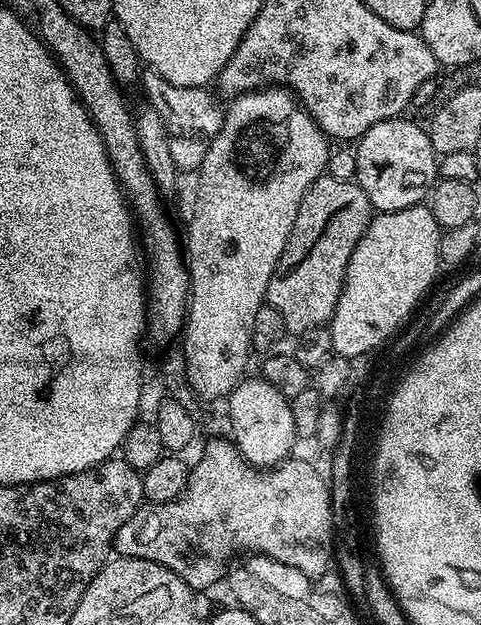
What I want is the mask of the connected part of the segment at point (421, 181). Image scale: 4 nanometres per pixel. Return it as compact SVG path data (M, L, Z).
M402 118L380 119L376 125L365 128L353 148L357 185L364 189L371 208L378 213L419 206L439 178L440 156L432 149L429 130Z

